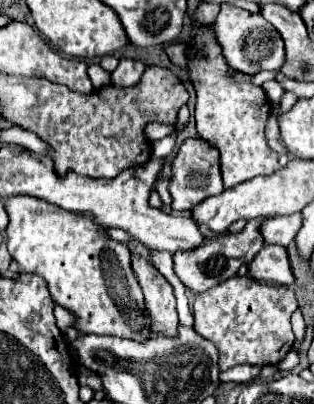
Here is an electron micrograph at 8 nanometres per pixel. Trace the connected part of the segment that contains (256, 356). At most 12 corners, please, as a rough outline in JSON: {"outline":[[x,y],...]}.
{"outline":[[234,276],[196,294],[220,370],[292,350],[290,288]]}

